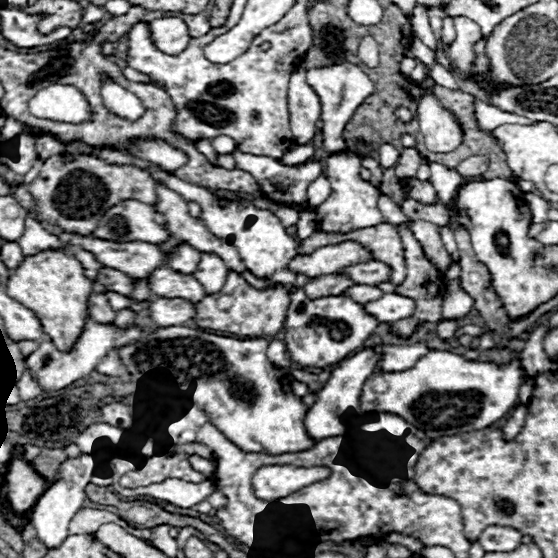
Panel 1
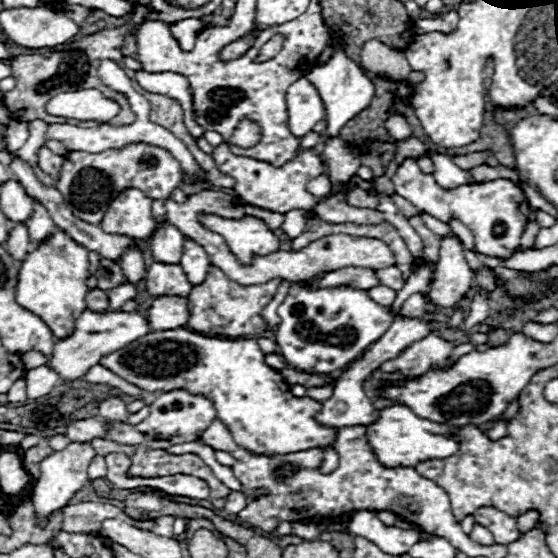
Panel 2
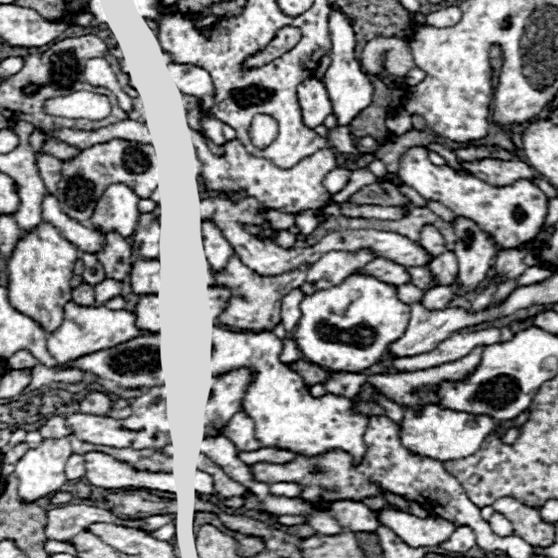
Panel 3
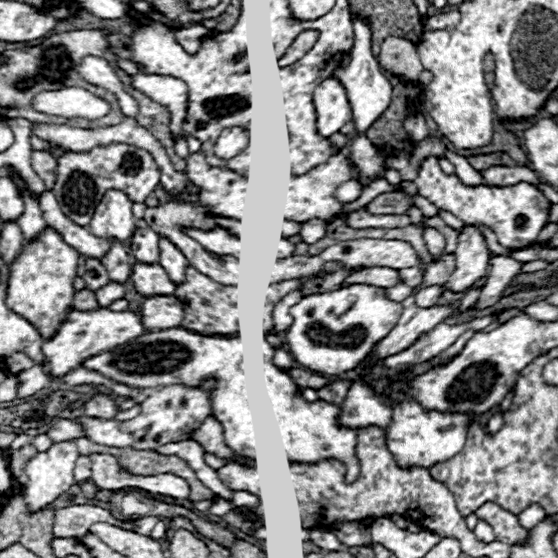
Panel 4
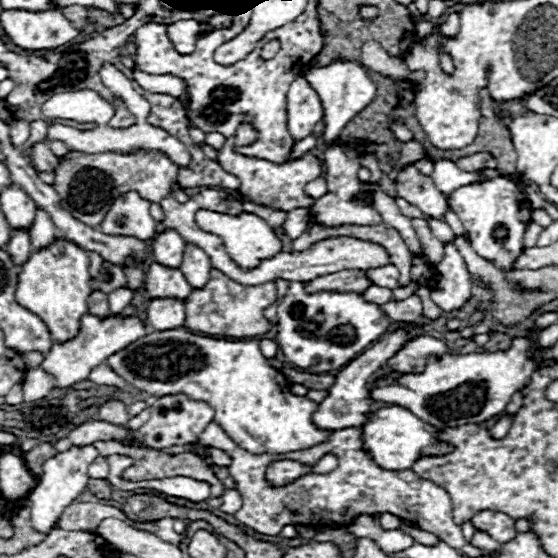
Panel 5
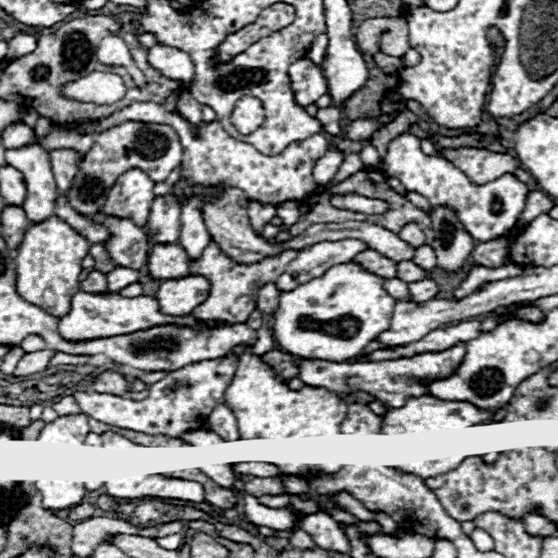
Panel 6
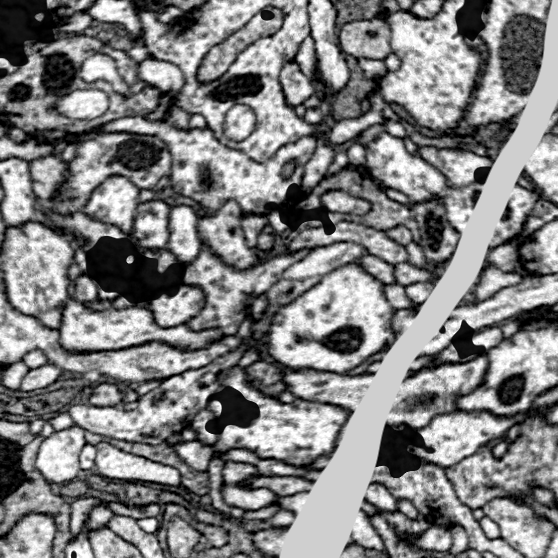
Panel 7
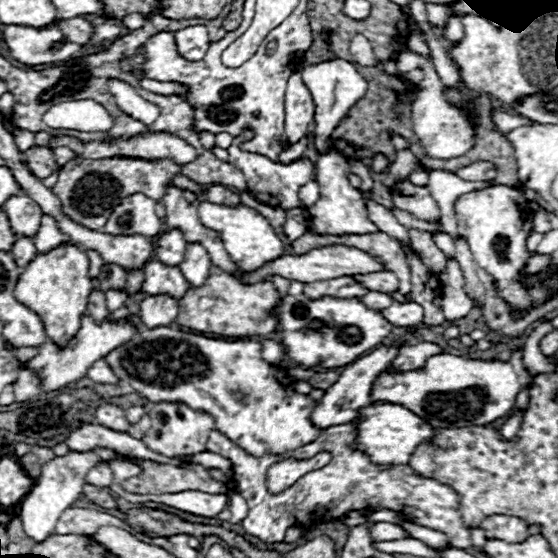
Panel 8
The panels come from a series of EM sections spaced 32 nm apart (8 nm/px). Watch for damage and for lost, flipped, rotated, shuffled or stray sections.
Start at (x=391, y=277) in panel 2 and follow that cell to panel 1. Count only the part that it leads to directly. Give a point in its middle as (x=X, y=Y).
(x=374, y=274)

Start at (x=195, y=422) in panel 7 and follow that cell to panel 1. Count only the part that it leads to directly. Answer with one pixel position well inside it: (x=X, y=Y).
(x=353, y=506)

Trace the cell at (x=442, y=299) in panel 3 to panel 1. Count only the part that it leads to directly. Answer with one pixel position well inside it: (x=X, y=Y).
(x=392, y=308)

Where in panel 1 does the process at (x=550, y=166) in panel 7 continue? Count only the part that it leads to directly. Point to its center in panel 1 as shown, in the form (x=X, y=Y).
(x=530, y=148)

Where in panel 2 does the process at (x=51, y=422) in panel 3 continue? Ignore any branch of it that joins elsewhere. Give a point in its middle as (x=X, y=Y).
(x=81, y=430)

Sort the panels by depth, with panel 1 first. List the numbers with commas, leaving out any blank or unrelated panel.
1, 8, 5, 2, 4, 3, 6, 7

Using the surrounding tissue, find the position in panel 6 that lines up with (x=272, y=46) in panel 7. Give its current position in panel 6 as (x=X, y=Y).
(x=283, y=40)

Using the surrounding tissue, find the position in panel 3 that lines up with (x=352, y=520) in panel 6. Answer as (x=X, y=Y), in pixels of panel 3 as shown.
(x=379, y=501)

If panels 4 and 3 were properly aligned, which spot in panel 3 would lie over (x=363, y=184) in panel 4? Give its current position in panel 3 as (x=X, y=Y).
(x=346, y=175)

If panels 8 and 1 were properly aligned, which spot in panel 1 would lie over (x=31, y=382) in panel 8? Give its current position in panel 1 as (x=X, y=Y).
(x=37, y=377)

